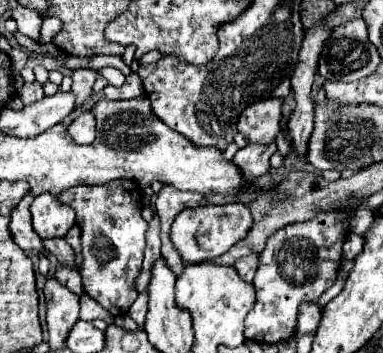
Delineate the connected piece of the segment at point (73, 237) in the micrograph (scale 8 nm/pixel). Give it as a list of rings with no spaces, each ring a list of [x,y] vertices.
[[[74,224],[74,226],[72,226],[72,230],[68,230],[68,234],[66,234],[64,238],[74,246],[74,252],[76,252],[76,258],[78,258],[76,266],[80,268],[80,262],[82,262],[82,258],[80,258],[80,226],[78,226],[78,224]]]

